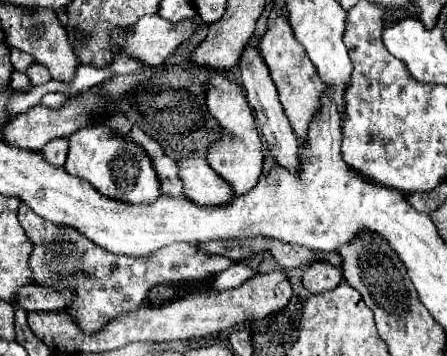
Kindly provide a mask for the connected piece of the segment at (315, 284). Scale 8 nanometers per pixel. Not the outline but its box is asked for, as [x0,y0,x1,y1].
[302,263,342,293]

